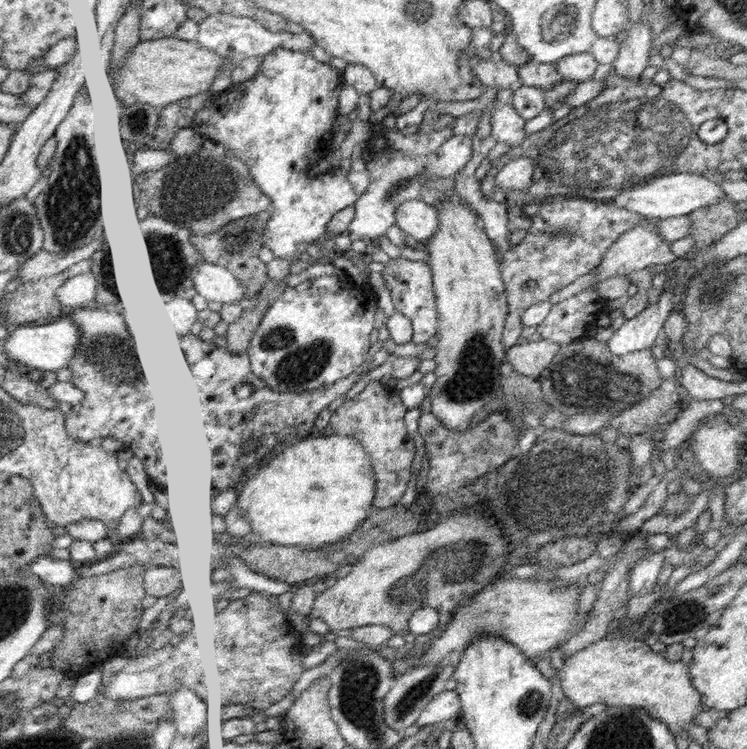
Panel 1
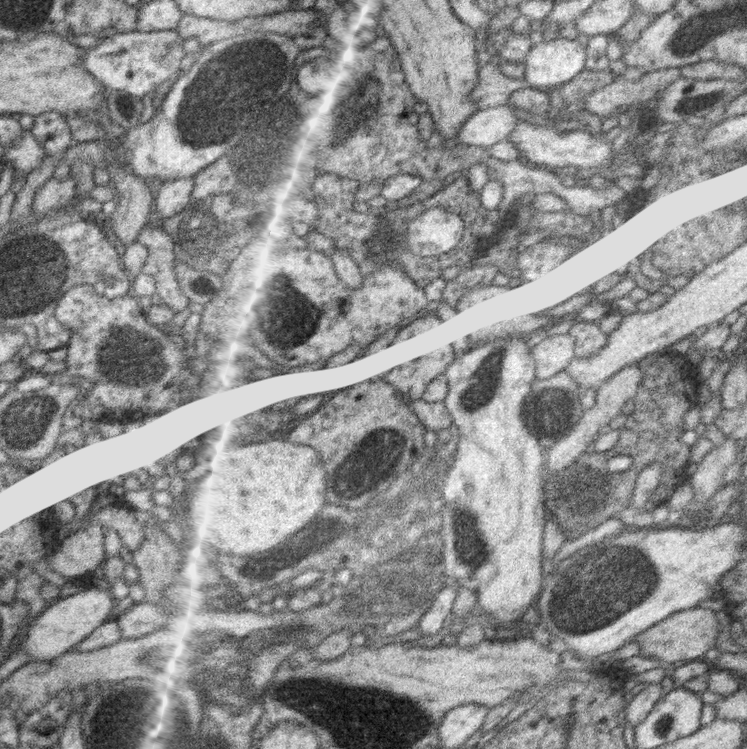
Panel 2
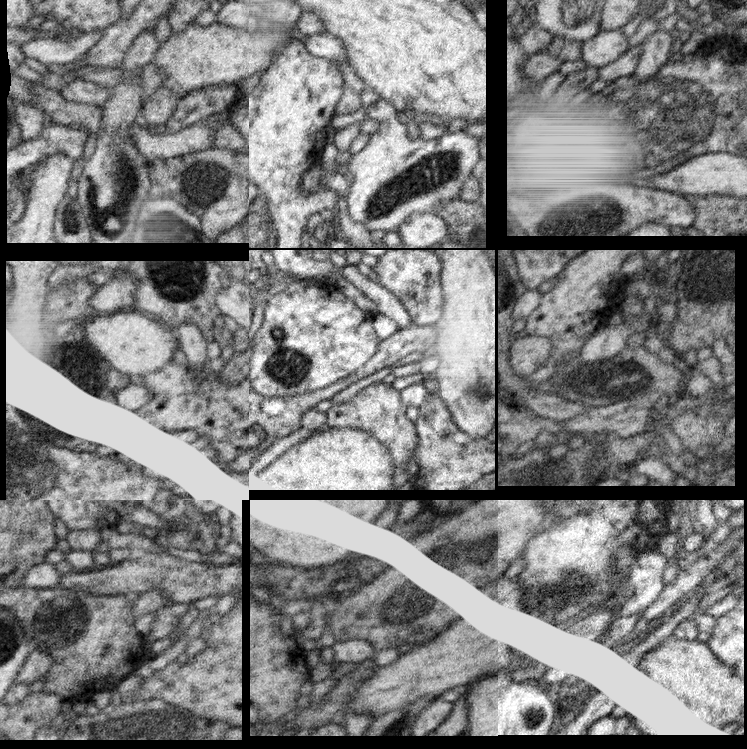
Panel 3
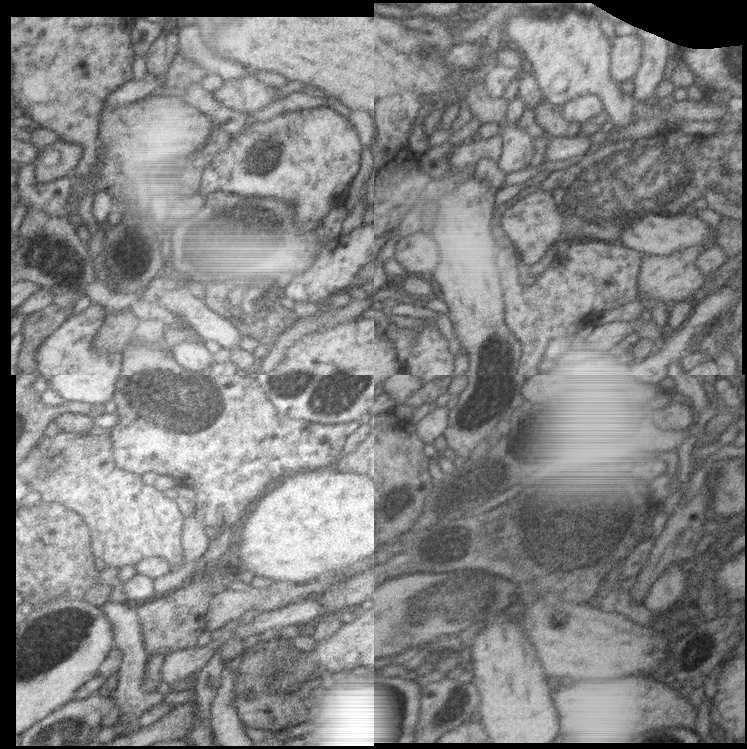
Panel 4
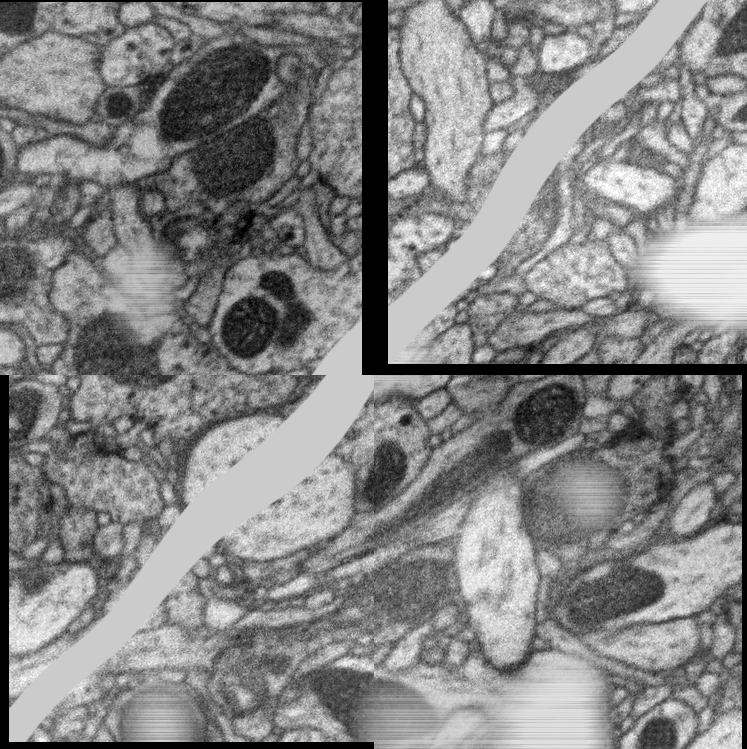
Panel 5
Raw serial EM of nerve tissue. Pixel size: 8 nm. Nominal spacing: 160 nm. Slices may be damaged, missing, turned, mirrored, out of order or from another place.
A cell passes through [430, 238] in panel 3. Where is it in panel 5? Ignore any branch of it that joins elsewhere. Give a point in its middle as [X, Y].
[416, 181]

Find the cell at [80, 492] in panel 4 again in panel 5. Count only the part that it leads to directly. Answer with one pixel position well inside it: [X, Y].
[94, 475]

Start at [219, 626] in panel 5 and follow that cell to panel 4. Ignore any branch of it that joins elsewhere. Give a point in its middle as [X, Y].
[226, 725]

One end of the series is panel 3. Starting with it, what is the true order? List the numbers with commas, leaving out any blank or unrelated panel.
3, 1, 4, 5, 2

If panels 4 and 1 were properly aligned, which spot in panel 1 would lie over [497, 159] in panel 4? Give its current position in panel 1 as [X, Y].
[484, 117]

